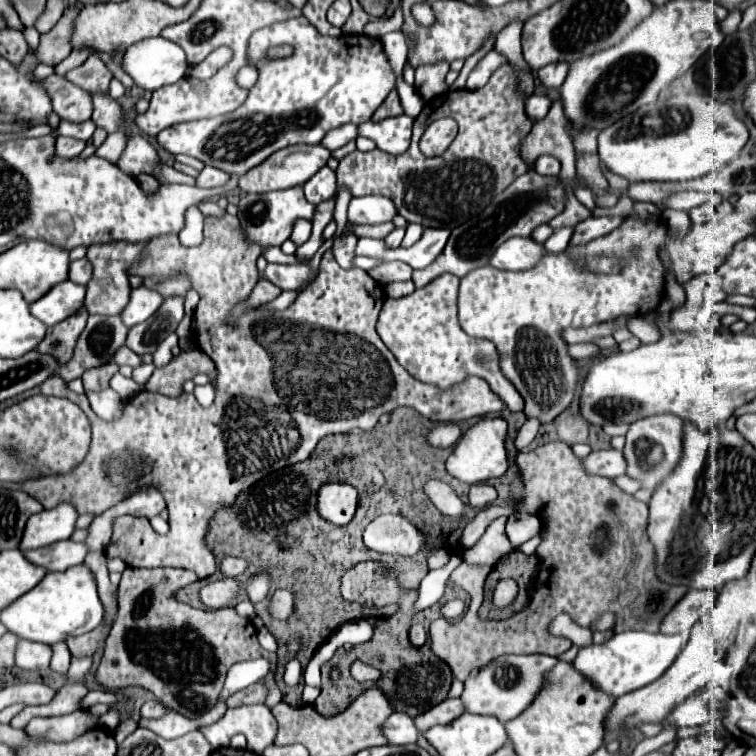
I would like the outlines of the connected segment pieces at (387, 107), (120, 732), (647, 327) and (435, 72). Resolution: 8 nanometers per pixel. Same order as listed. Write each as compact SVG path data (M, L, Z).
M393 90L389 98L385 98L385 102L377 108L377 114L373 114L373 118L389 118L393 114L403 114L403 106L401 106L397 90Z
M131 718L123 720L123 722L113 730L113 738L115 738L115 742L123 742L123 740L125 740L137 726L139 726L139 722L135 722L135 720L131 720Z
M633 318L629 320L627 328L641 340L641 342L657 342L659 340L659 334L657 334L657 328L649 322L643 322L641 318Z
M439 62L437 66L419 66L415 68L415 88L423 96L423 100L435 98L447 90L445 74L449 72L447 62Z

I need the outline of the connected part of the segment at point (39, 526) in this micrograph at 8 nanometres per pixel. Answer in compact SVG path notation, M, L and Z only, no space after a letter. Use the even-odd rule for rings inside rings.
M63 502L51 510L33 514L27 522L21 550L49 546L59 540L67 540L75 532L75 522L79 518L77 508L71 502Z

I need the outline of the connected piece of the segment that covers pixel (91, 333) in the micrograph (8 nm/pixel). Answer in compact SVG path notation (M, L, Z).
M89 316L89 322L77 342L73 362L59 368L59 376L65 382L81 378L85 370L113 362L115 352L125 346L127 330L121 326L119 316Z

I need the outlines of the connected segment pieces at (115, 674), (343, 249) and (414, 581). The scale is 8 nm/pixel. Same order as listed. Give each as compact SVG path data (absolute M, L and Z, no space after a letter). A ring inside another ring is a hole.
M127 568L123 572L119 584L119 612L113 622L111 634L105 642L105 654L101 666L97 670L97 680L107 688L125 688L125 686L141 686L157 696L161 704L167 708L187 716L197 718L203 712L211 710L219 702L219 694L223 690L223 682L227 671L233 664L253 658L251 652L263 652L257 646L257 630L255 626L239 616L235 608L221 610L195 610L193 606L179 602L175 598L177 588L185 588L201 580L193 570L177 570L177 568Z
M341 234L336 237L332 252L337 264L341 268L353 268L353 250L355 250L355 244L357 244L357 236L355 234Z
M409 408L393 410L389 420L391 422L379 424L371 432L351 430L347 434L325 436L305 462L269 474L267 478L257 482L257 486L241 494L233 510L219 510L219 556L245 556L247 560L251 560L249 572L263 566L273 566L275 572L279 572L281 566L287 580L279 580L279 588L293 592L293 596L305 596L311 602L311 614L303 620L291 616L287 620L271 618L265 622L267 630L275 636L279 644L275 684L283 694L283 700L291 706L301 704L303 682L299 682L297 686L287 686L283 682L285 664L293 658L285 650L285 642L293 634L303 636L303 648L297 658L301 666L307 666L313 652L329 636L333 636L341 624L351 620L351 602L347 602L339 594L341 576L357 562L381 562L381 554L363 548L361 534L365 526L379 514L399 514L403 518L409 518L413 526L417 526L417 530L425 534L427 546L411 558L413 562L387 562L387 566L395 570L397 578L401 580L403 590L417 590L419 582L429 572L429 550L455 546L457 536L461 536L465 528L465 522L471 518L471 514L475 516L475 510L469 510L467 506L467 514L463 516L461 526L461 520L445 518L431 502L427 502L423 486L429 478L437 478L447 484L453 482L453 476L447 476L445 470L445 460L449 458L451 448L435 448L427 442L427 434L431 428L435 428L435 424ZM327 482L345 482L355 486L359 492L357 514L347 526L335 526L323 520L317 512L317 492ZM287 532L295 534L297 538L293 550L281 550L275 542L279 534Z

